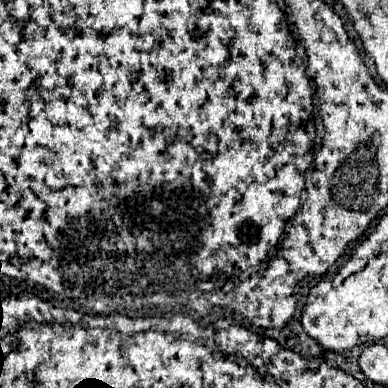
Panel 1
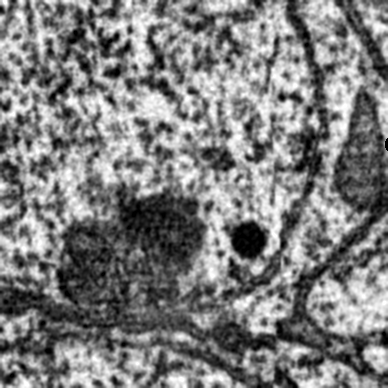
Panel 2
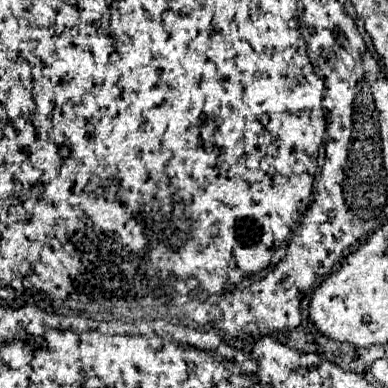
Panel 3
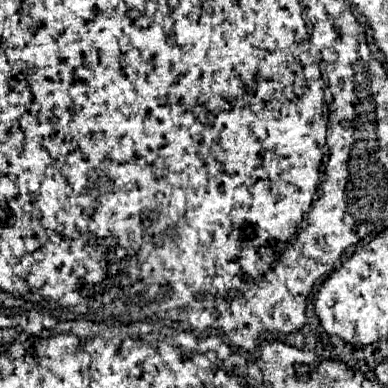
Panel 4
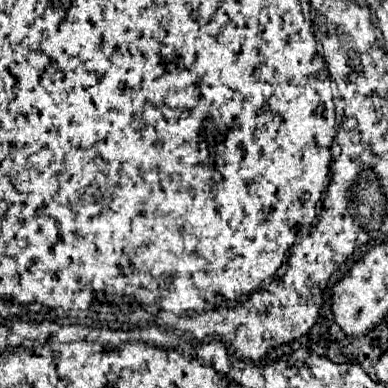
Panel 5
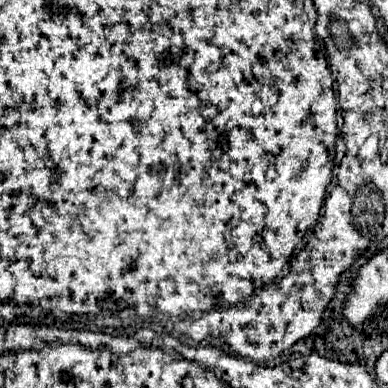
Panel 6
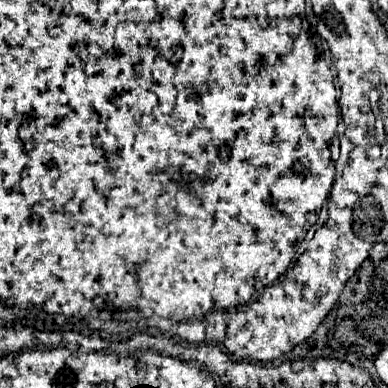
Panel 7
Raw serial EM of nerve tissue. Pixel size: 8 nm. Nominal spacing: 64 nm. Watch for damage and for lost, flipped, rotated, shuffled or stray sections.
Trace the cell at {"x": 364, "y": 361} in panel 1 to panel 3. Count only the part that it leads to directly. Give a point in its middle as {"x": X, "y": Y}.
{"x": 387, "y": 374}

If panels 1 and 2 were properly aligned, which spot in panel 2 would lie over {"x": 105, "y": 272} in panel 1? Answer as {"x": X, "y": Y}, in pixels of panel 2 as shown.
{"x": 105, "y": 281}

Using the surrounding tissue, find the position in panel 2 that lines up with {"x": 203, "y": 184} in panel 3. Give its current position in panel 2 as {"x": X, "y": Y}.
{"x": 203, "y": 193}

